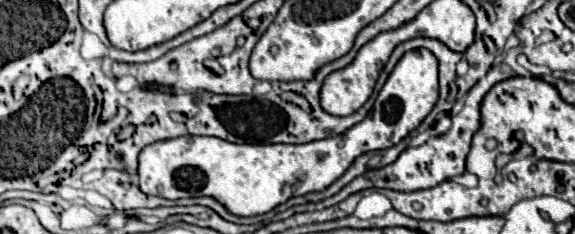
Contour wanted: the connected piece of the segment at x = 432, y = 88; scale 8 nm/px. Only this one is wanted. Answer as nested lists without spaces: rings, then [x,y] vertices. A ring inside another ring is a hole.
[[[414,49],[406,51],[392,73],[388,75],[384,87],[380,89],[374,107],[370,113],[350,129],[346,129],[340,135],[310,141],[310,143],[300,143],[300,145],[286,145],[286,143],[276,143],[276,145],[256,145],[256,143],[230,143],[220,137],[204,137],[204,135],[186,135],[186,137],[176,137],[176,139],[164,139],[146,145],[140,155],[138,155],[138,177],[140,177],[140,189],[148,195],[158,195],[166,199],[180,199],[180,197],[214,197],[220,201],[230,213],[240,215],[240,217],[252,217],[260,213],[268,213],[274,207],[286,203],[290,197],[314,193],[314,191],[324,191],[330,187],[342,173],[352,165],[356,157],[368,151],[378,151],[378,149],[388,149],[396,143],[400,143],[410,131],[414,131],[424,117],[432,111],[434,103],[438,101],[438,61],[428,49]]]

